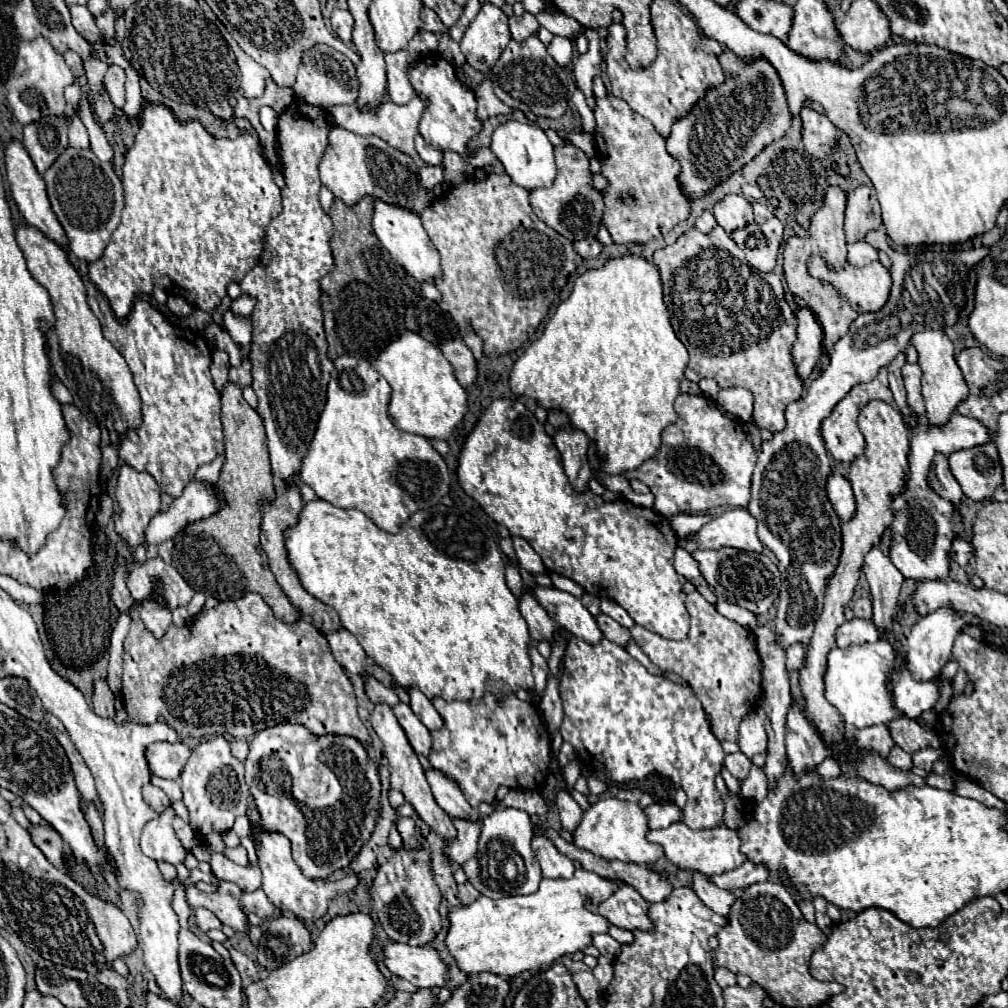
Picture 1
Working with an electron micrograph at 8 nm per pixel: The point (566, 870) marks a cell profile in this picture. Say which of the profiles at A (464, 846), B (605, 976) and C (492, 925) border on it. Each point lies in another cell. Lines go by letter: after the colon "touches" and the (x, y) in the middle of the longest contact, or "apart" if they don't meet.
A: apart
B: apart
C: touches (561, 878)

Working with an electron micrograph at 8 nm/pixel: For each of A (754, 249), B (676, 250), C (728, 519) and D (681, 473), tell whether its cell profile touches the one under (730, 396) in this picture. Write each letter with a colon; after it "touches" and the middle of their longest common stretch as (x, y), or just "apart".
A: apart
B: touches (749, 390)
C: apart
D: touches (726, 414)

